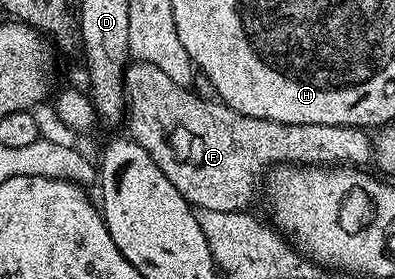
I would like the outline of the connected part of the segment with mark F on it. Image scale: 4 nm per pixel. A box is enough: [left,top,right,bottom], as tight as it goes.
[124,60,373,210]

